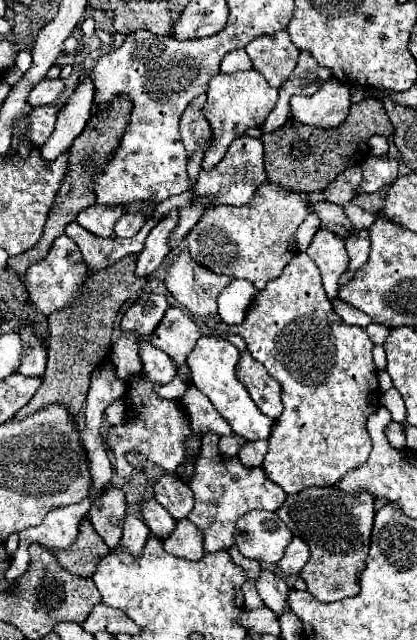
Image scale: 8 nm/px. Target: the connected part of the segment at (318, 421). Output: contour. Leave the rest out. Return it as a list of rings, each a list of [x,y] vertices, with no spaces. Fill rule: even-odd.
[[[298,252],[284,272],[266,284],[264,290],[254,298],[246,310],[244,322],[227,325],[219,321],[217,330],[222,333],[238,334],[246,340],[248,352],[254,360],[262,362],[270,376],[282,384],[284,412],[274,422],[268,438],[270,450],[264,458],[266,476],[284,488],[286,494],[296,494],[310,486],[330,486],[346,476],[346,472],[362,466],[372,450],[370,436],[366,432],[366,418],[380,406],[378,370],[372,362],[372,342],[364,328],[348,326],[334,312],[328,300],[318,266],[306,252]]]

